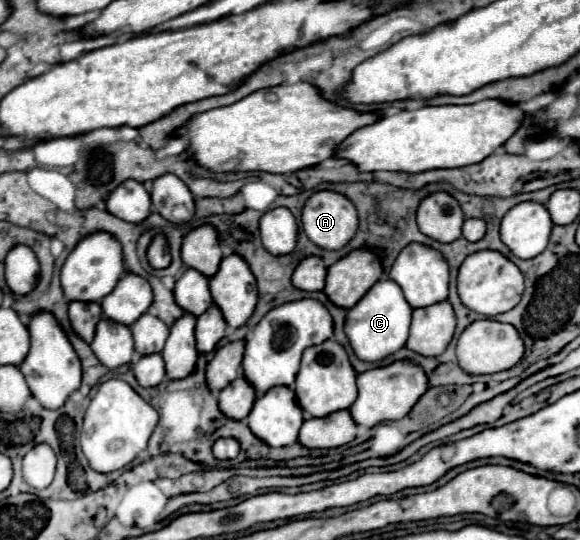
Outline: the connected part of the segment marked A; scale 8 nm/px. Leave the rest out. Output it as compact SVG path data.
M319 190L305 202L301 224L313 244L327 250L339 250L357 230L357 210L343 194Z

